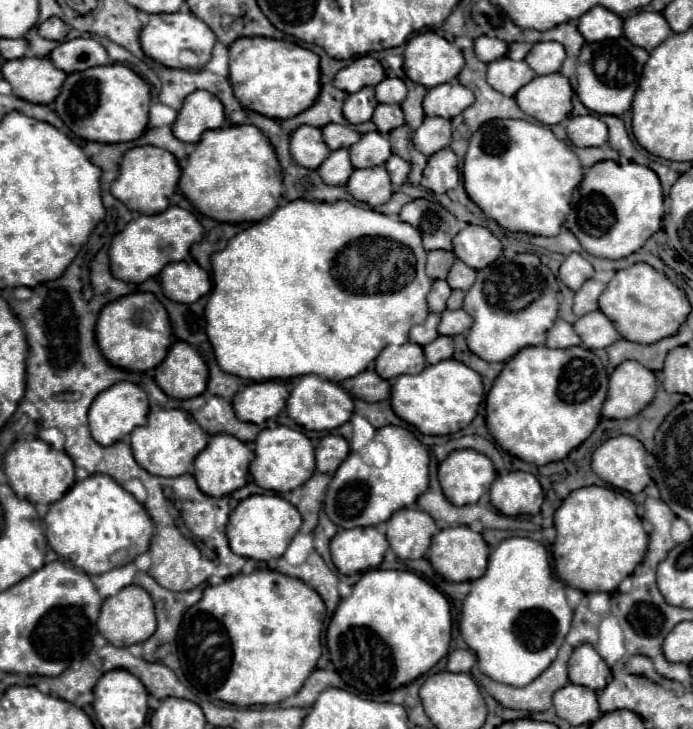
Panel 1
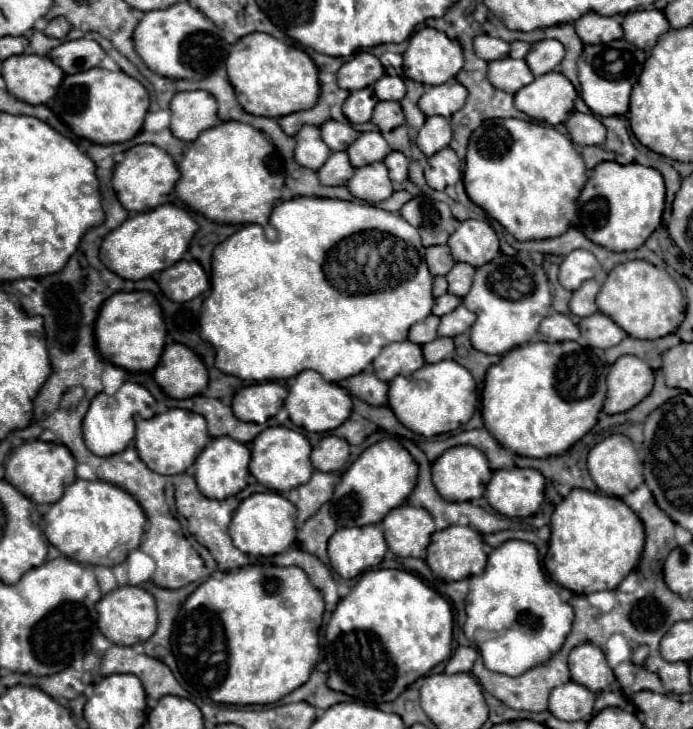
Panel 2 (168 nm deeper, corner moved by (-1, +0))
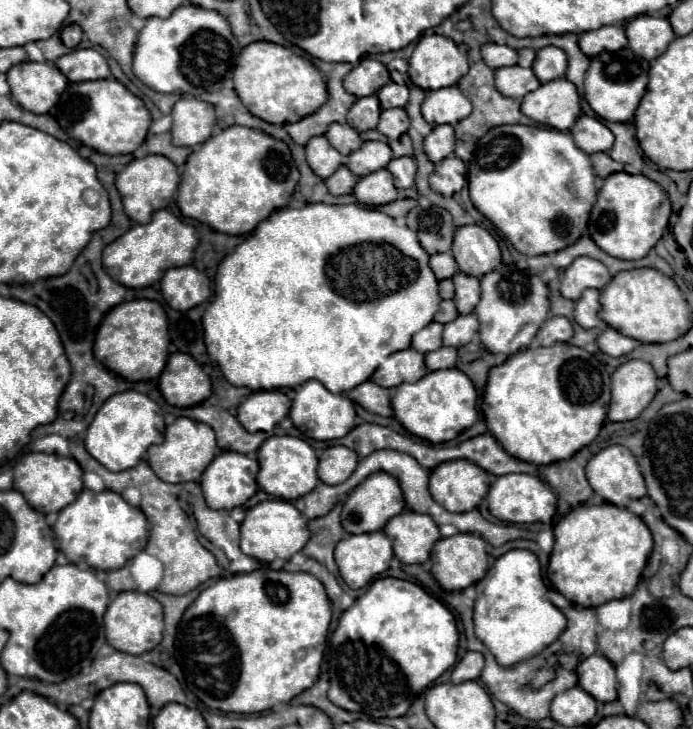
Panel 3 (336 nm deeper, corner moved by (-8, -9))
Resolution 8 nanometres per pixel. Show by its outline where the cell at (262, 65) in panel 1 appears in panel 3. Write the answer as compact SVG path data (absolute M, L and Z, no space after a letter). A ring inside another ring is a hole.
M250 43L242 49L234 69L234 89L248 111L268 123L296 123L314 113L326 99L326 85L320 71L304 57L276 43Z

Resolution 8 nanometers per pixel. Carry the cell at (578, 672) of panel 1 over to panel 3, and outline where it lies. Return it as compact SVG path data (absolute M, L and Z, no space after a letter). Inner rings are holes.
M590 655L578 667L578 685L588 691L596 701L608 703L616 699L616 673L614 665L602 655Z

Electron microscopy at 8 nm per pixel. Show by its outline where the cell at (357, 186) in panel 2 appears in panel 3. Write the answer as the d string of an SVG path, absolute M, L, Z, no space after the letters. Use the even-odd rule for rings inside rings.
M378 169L376 173L364 175L358 179L354 187L354 195L364 205L386 205L398 199L398 189L392 183L392 175L388 169Z

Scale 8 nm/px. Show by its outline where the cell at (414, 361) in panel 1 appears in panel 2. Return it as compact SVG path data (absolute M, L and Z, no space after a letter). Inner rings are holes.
M409 340L405 342L393 342L381 350L377 360L373 360L373 370L377 362L377 378L391 382L395 376L403 374L409 376L417 368L425 366L425 358L419 344L413 344Z

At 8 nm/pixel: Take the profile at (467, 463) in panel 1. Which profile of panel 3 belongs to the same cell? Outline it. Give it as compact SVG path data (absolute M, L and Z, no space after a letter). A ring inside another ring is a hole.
M446 461L430 473L434 501L454 513L476 509L486 497L488 487L488 473L472 461Z

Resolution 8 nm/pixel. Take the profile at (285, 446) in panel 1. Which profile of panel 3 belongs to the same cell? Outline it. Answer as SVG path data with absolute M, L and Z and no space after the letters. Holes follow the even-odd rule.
M290 435L268 437L264 445L260 445L258 449L258 463L260 463L260 471L256 475L256 483L274 497L294 501L310 493L318 483L318 473L316 473L318 459L316 459L314 449L304 439L290 437Z

